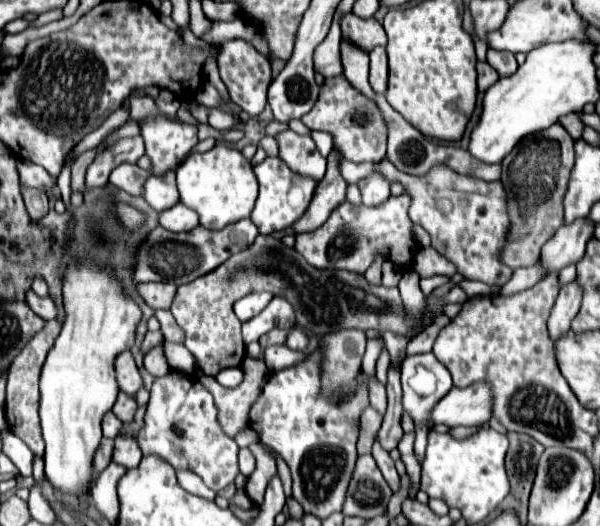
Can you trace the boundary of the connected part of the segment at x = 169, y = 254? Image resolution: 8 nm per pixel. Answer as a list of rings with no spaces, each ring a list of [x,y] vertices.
[[[245,218],[235,224],[229,224],[223,230],[207,230],[207,228],[193,228],[187,234],[173,234],[165,228],[155,228],[149,232],[145,242],[135,254],[133,278],[135,282],[173,282],[173,284],[187,284],[197,276],[205,276],[207,272],[215,270],[223,264],[233,252],[239,252],[253,244],[259,230],[257,226]]]

